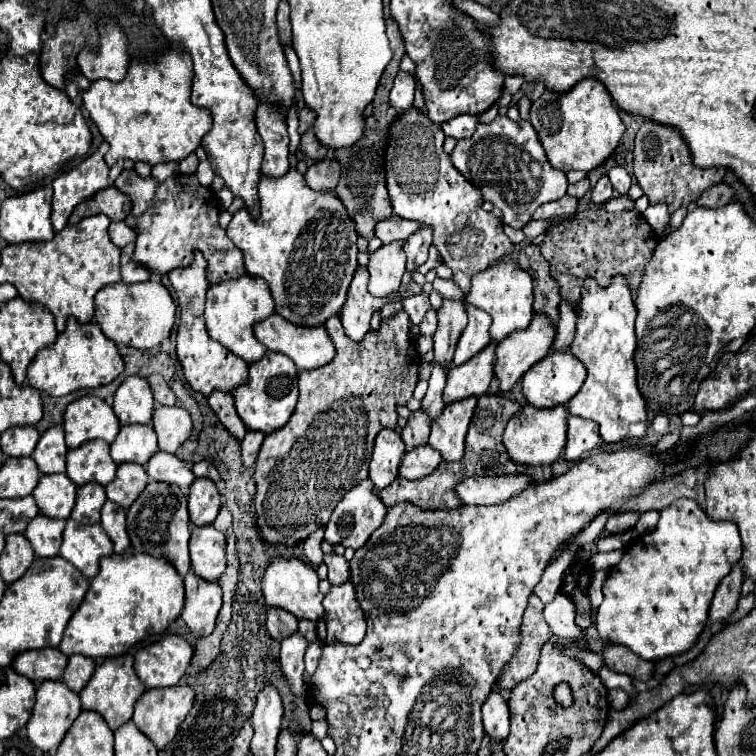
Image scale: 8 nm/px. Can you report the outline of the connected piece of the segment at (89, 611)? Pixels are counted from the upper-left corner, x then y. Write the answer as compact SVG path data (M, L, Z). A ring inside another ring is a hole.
M132 550L122 554L112 554L100 560L100 572L90 582L84 602L80 604L76 614L70 618L58 648L66 656L82 654L88 658L110 658L116 654L126 654L134 644L142 642L144 638L162 634L180 616L182 608L184 608L184 582L170 562L166 562L164 558L154 558L154 556L132 552Z

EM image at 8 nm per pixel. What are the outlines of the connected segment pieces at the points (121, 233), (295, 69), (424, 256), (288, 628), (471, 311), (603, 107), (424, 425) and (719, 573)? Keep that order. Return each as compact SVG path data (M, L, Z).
M112 222L110 228L108 228L108 234L110 234L110 240L118 248L122 248L122 246L126 246L126 244L136 240L136 232L132 228L128 228L124 222Z
M286 44L286 46L284 46L284 52L286 52L286 58L288 58L290 70L292 70L292 74L294 74L294 86L296 86L296 90L298 90L298 88L300 88L300 66L298 66L298 56L296 56L292 44Z
M420 226L420 230L416 234L412 234L412 238L408 238L408 242L404 244L408 272L414 272L428 260L430 244L432 244L432 228L428 228L428 226Z
M268 610L266 612L266 630L272 640L282 642L298 630L298 620L292 618L286 610Z
M472 304L466 306L466 314L468 314L468 326L464 328L460 342L456 346L456 354L454 354L454 362L452 362L454 366L468 362L482 348L486 348L492 342L492 338L488 338L488 328L492 324L492 318L488 318L488 314L484 314L484 310L476 310Z
M594 78L578 82L570 94L544 92L532 102L530 124L538 132L548 162L562 172L582 170L588 174L590 170L602 166L614 154L624 134L618 106L612 104L608 90L604 90L604 86L600 86Z
M422 410L412 412L408 424L402 428L402 442L406 446L406 452L428 444L428 434L430 434L430 418Z
M680 498L676 502L672 502L670 506L666 506L664 510L660 510L660 520L656 524L651 532L645 533L644 536L640 535L630 544L628 550L624 552L624 558L618 566L614 566L610 572L608 572L608 580L602 588L604 592L604 600L600 604L600 608L596 610L596 628L598 628L598 634L600 638L604 640L612 640L616 644L622 644L622 646L628 646L634 654L638 654L640 658L644 660L656 660L656 658L666 658L666 656L674 656L674 654L682 654L686 650L690 650L700 632L704 630L706 622L708 622L708 608L710 608L710 602L712 602L712 596L720 584L720 580L732 570L732 566L742 558L742 540L740 540L740 534L738 534L738 526L730 520L724 520L724 522L714 522L706 516L704 508L694 502L694 500L688 500L688 498Z

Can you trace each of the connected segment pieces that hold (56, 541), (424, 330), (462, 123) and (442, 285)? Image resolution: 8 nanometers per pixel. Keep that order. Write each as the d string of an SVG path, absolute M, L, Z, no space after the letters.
M38 514L30 524L24 536L30 540L34 554L40 558L52 558L60 550L62 532L66 522L58 518L48 518L44 514Z
M430 310L430 312L424 316L422 324L420 324L420 334L434 336L434 332L436 332L436 312Z
M462 114L462 116L456 116L448 122L442 124L442 132L446 136L452 136L456 140L462 140L462 138L470 138L474 134L478 126L478 120L472 118L472 114Z
M436 278L434 280L434 290L440 292L442 298L448 298L448 300L464 300L464 292L452 280Z

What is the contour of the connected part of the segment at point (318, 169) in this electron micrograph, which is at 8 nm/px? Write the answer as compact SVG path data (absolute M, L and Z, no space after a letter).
M336 160L314 162L306 172L306 184L316 192L332 192L340 178L340 164Z

